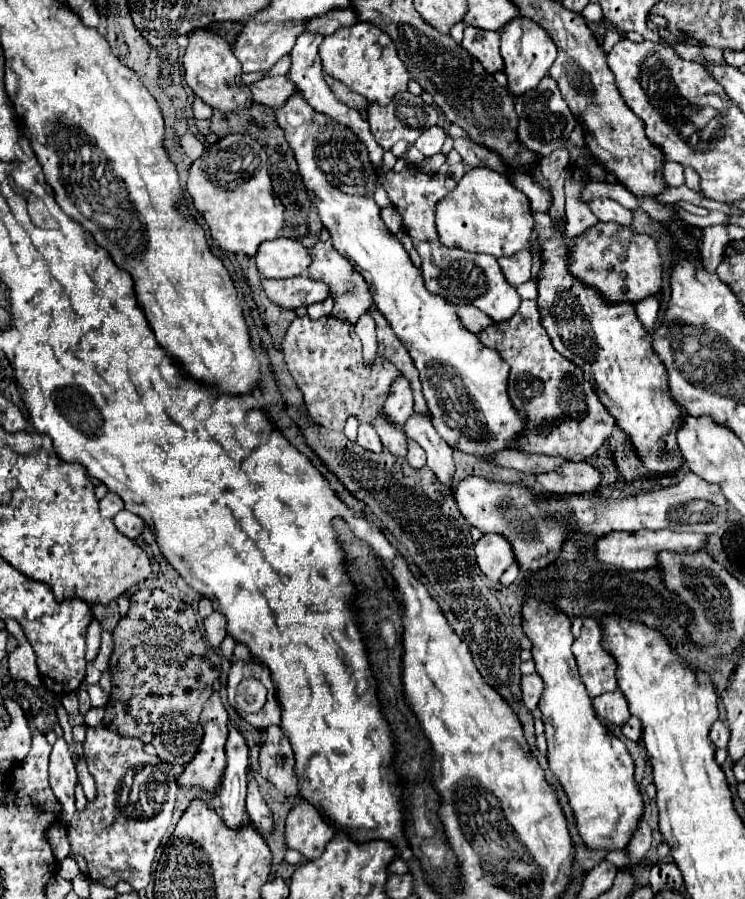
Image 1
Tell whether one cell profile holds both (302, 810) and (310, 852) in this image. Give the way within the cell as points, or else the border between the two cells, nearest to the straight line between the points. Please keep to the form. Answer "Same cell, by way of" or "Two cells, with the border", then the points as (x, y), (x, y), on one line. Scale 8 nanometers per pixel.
Same cell, by way of (300, 846)

